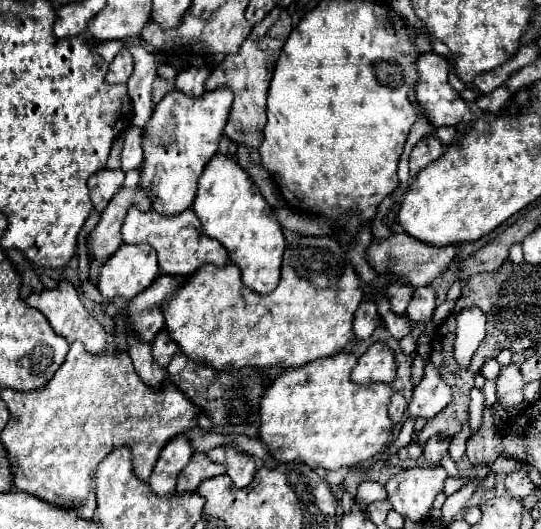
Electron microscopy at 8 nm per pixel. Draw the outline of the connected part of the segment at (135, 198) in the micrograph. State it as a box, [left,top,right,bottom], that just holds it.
[89,186,151,258]

